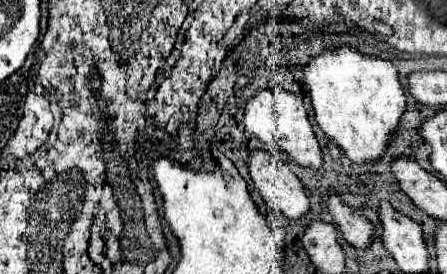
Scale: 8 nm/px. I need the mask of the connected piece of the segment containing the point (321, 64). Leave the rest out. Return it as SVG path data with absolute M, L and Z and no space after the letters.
M349 45L325 47L303 65L305 85L311 95L315 121L345 155L355 161L377 161L389 143L389 135L405 111L405 91L395 65L387 59L363 55Z

